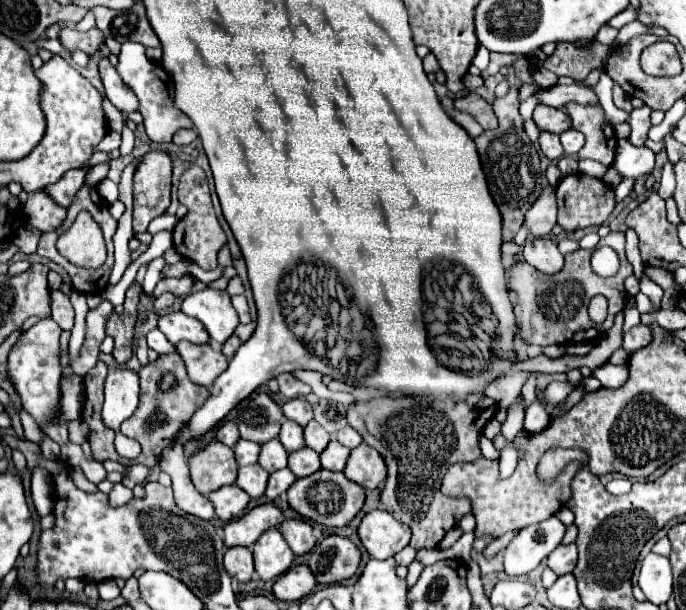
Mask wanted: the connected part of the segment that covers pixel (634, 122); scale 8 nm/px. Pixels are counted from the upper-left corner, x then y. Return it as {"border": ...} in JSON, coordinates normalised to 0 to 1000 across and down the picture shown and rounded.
{"border":[[[936,175],[936,179],[924,179],[918,185],[918,208],[921,208],[921,218],[918,218],[918,234],[924,238],[939,238],[942,225],[945,225],[945,211],[948,211],[948,185],[950,179],[948,175]]]}

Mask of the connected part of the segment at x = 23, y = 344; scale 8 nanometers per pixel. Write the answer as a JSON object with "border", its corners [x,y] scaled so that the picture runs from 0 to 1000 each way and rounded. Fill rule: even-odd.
{"border":[[[61,523],[41,543],[35,543],[20,569],[12,579],[12,621],[17,625],[29,657],[32,670],[41,674],[58,703],[87,726],[90,733],[90,756],[96,756],[102,766],[117,766],[122,779],[134,792],[146,792],[155,785],[155,769],[143,756],[128,756],[114,730],[105,730],[99,723],[99,693],[102,690],[87,690],[87,657],[90,657],[90,641],[87,641],[87,621],[90,621],[90,575],[87,575],[87,546],[90,539],[79,523]]]}

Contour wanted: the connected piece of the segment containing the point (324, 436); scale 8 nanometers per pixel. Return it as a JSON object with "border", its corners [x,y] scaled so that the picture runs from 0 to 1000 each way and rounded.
{"border":[[[452,690],[443,700],[443,720],[446,720],[446,730],[464,743],[469,743],[475,736],[475,730],[481,726],[481,713],[475,707],[469,707],[469,700],[464,700],[464,693],[458,693],[458,690]]]}

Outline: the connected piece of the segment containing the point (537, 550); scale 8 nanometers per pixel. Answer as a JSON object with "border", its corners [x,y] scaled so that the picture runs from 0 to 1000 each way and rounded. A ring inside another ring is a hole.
{"border":[[[813,848],[764,864],[735,900],[735,936],[743,946],[781,933],[816,890],[825,864]]]}

